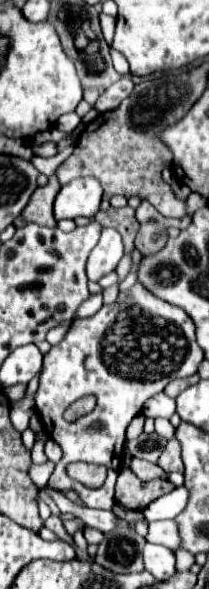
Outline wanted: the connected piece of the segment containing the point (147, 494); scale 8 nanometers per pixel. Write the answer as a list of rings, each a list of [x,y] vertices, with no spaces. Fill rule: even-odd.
[[[123,468],[115,484],[115,494],[123,494],[119,496],[121,506],[131,510],[143,510],[159,496],[169,494],[173,488],[175,486],[165,478],[159,478],[155,482],[139,482],[139,478],[135,478],[129,468]]]

